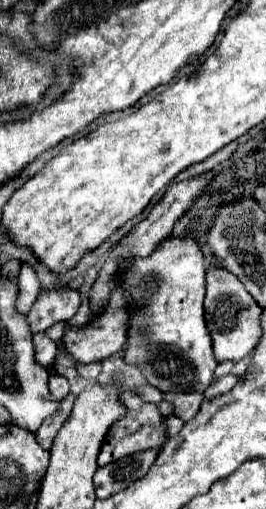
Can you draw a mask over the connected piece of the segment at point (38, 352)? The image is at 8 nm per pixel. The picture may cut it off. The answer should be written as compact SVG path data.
M39 333L39 335L33 335L33 347L35 347L35 361L41 367L49 367L57 353L55 343L45 333Z

